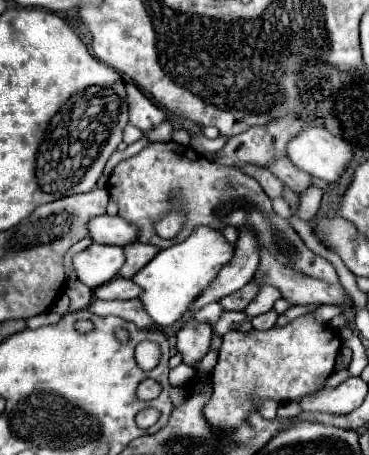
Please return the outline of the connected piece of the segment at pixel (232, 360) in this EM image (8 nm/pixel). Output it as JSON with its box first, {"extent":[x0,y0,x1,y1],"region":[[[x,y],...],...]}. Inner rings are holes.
{"extent":[205,314,341,432],"region":[[[303,314],[289,322],[287,326],[277,326],[271,330],[251,330],[251,332],[227,332],[223,336],[223,346],[219,352],[217,366],[213,368],[213,396],[209,404],[205,404],[205,418],[207,424],[213,424],[213,428],[221,428],[221,432],[229,428],[239,428],[249,412],[255,412],[255,400],[275,400],[275,402],[287,402],[287,400],[299,400],[307,394],[313,394],[321,390],[329,378],[329,374],[335,368],[337,354],[341,350],[341,338],[339,334],[327,324],[315,320],[313,314]]]}

